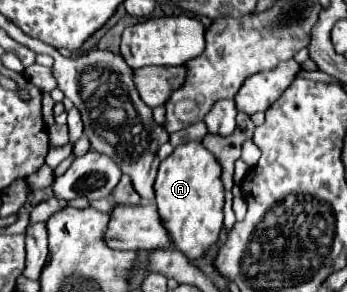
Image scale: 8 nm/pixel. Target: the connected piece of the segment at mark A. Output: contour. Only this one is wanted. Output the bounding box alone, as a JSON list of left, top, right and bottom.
[155,140,223,258]

